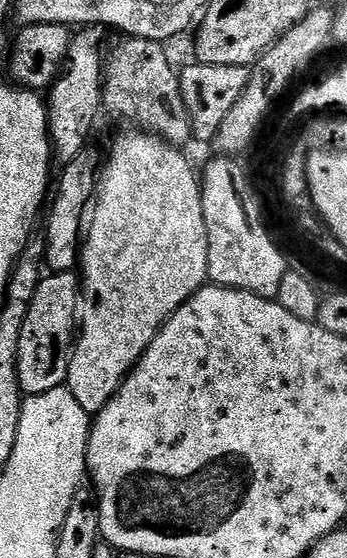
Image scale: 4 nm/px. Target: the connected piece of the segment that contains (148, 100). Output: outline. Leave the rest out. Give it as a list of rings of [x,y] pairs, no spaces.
[[[132,37],[118,38],[113,52],[107,55],[107,70],[105,73],[105,90],[103,103],[115,114],[125,115],[130,124],[144,129],[148,134],[164,139],[174,145],[185,145],[188,139],[194,138],[191,117],[187,105],[183,101],[181,76],[178,68],[173,68],[165,43],[156,43],[150,39],[135,39]]]

